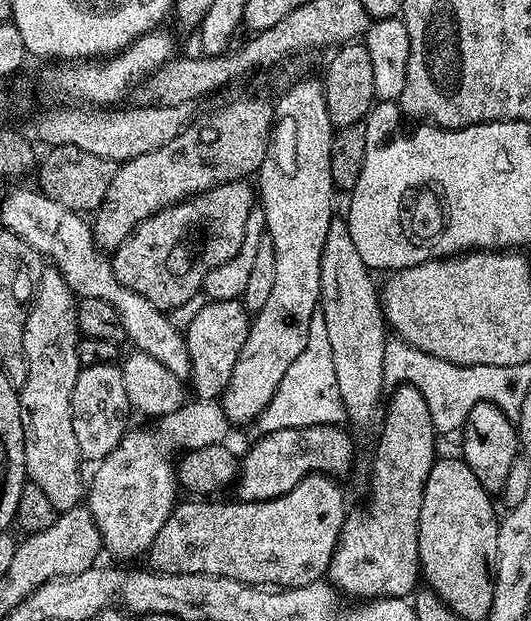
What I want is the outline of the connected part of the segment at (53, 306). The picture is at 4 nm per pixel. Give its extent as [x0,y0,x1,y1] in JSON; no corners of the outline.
[20,266,84,512]

